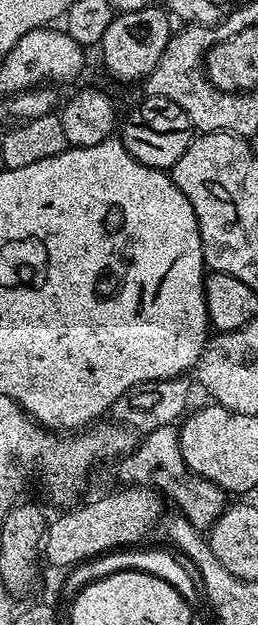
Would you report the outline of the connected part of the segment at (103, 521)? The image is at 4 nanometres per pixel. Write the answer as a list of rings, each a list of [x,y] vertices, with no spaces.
[[[128,485],[108,498],[99,498],[88,506],[79,506],[52,521],[45,531],[41,550],[55,566],[74,567],[96,556],[131,548],[159,522],[163,514],[164,495],[152,485]]]

